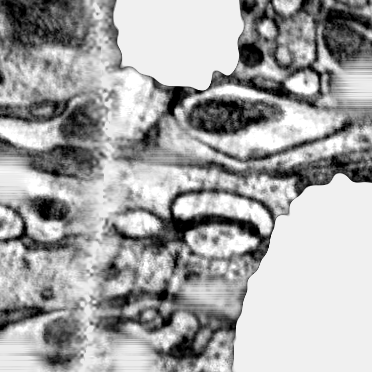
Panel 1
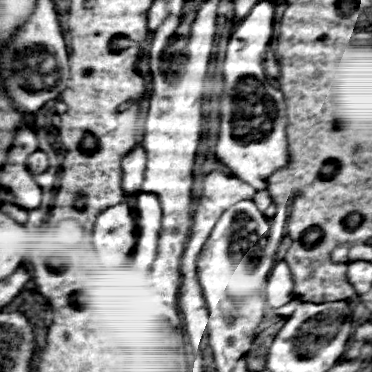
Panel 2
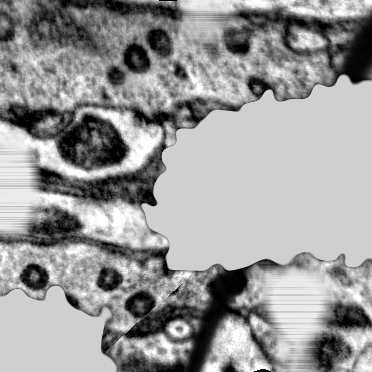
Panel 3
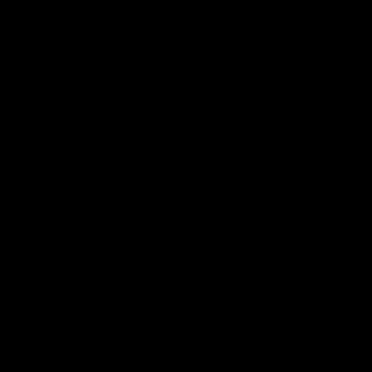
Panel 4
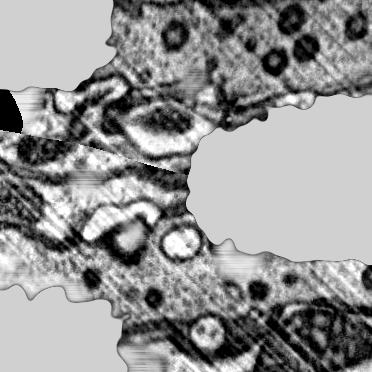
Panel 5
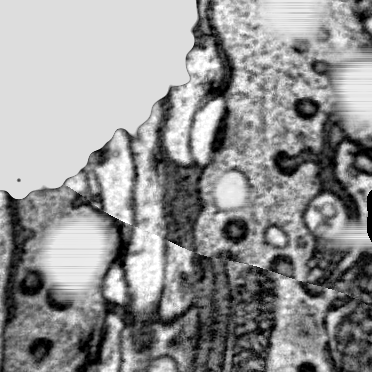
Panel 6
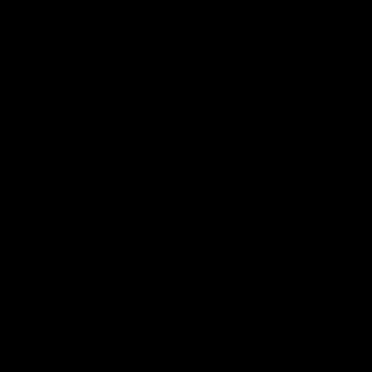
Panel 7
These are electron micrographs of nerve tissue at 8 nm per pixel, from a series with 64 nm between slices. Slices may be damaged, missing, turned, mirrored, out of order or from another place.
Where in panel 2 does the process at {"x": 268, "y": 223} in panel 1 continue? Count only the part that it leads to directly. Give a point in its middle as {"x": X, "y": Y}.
{"x": 148, "y": 209}

